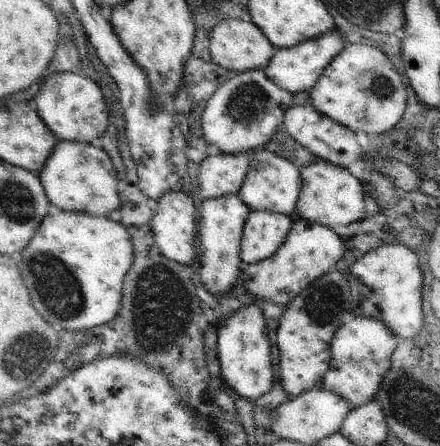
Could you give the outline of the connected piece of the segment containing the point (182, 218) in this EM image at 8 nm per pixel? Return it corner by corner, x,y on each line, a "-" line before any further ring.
165,191
157,199
158,211
152,217
153,239
161,253
167,259
173,259
181,265
191,265
195,261
195,235
198,229
197,209
193,205
191,193
183,191

